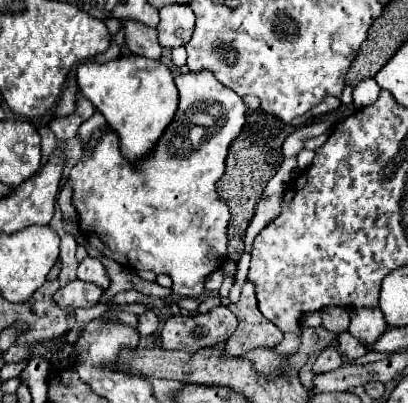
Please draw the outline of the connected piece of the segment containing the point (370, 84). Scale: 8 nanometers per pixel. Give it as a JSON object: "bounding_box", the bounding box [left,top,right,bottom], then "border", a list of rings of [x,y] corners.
{"bounding_box":[353,79,379,107],"border":[[[363,79],[355,89],[353,89],[353,101],[357,107],[367,107],[373,105],[379,97],[379,85],[373,79]]]}

